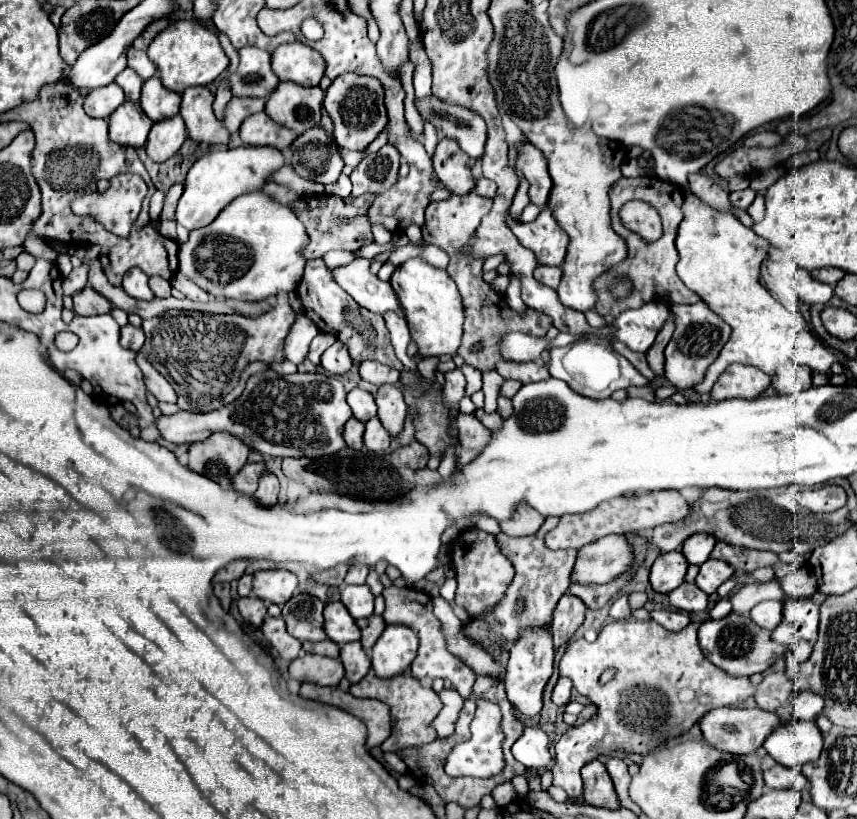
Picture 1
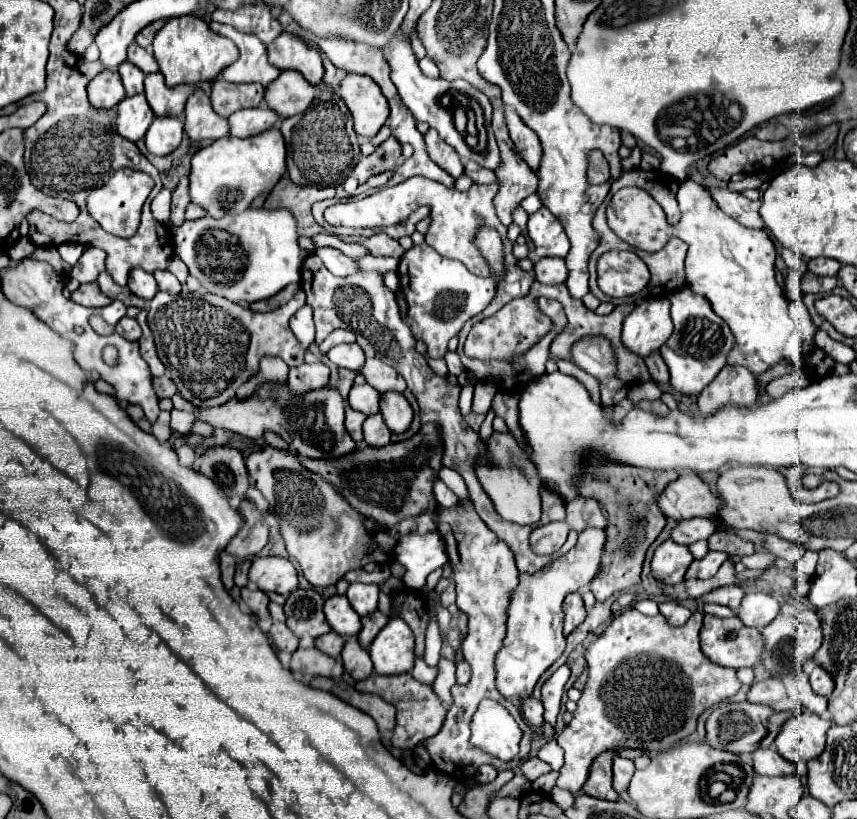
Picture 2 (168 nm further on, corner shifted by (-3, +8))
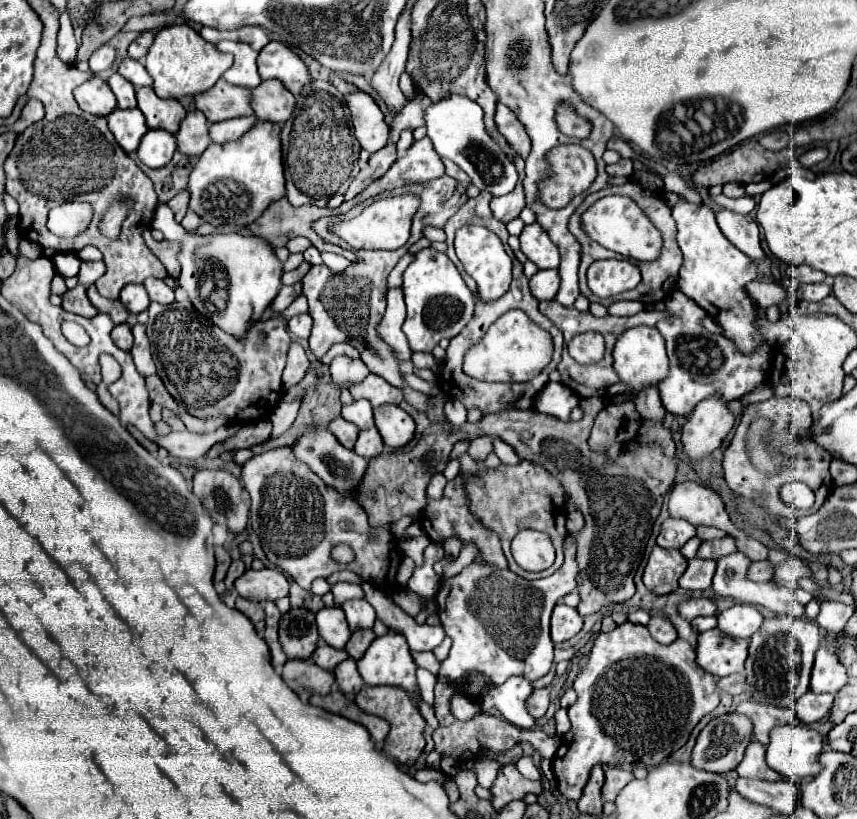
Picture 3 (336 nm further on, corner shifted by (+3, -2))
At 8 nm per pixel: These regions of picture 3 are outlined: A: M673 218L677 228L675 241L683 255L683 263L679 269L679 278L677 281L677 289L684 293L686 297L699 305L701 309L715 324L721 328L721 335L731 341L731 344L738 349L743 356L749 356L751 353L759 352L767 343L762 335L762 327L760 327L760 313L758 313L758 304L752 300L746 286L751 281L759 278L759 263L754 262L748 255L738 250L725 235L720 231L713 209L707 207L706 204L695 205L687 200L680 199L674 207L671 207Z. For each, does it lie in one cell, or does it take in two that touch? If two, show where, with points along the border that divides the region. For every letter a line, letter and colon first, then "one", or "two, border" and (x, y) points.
A: one

